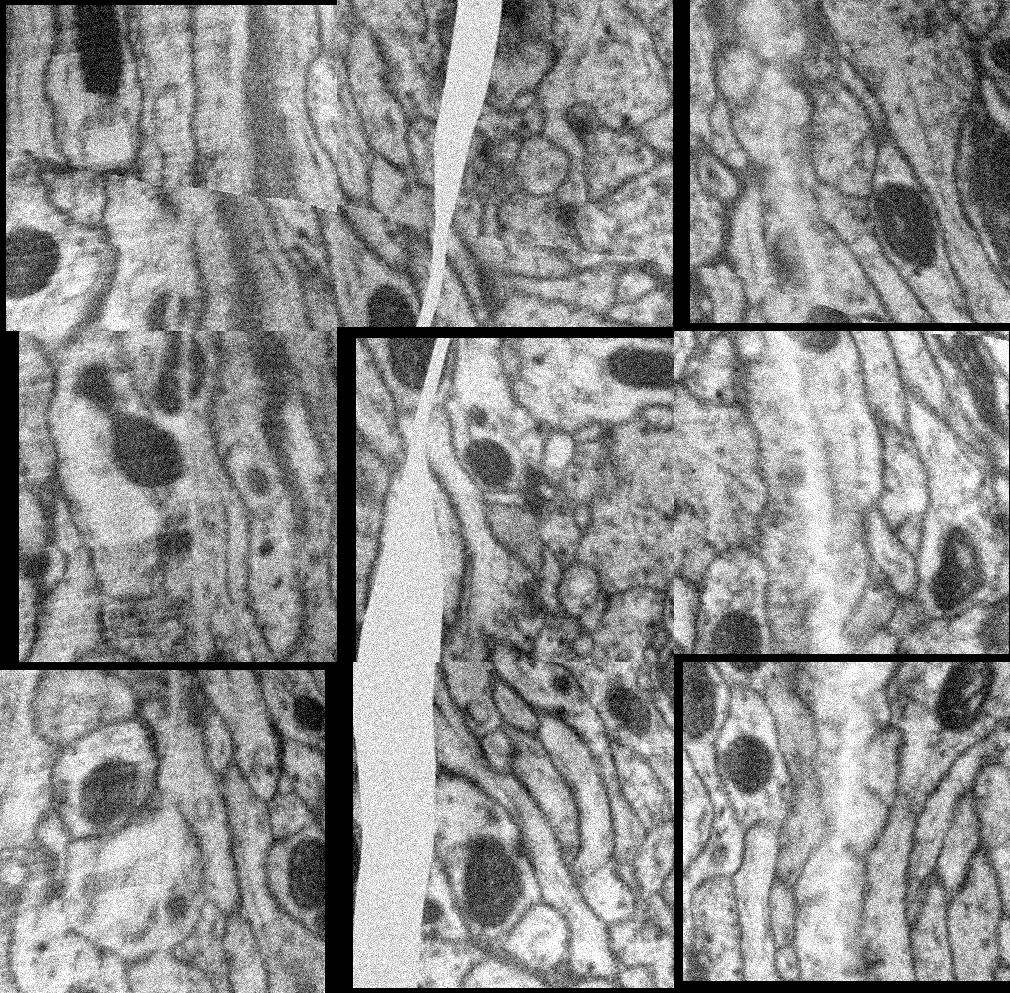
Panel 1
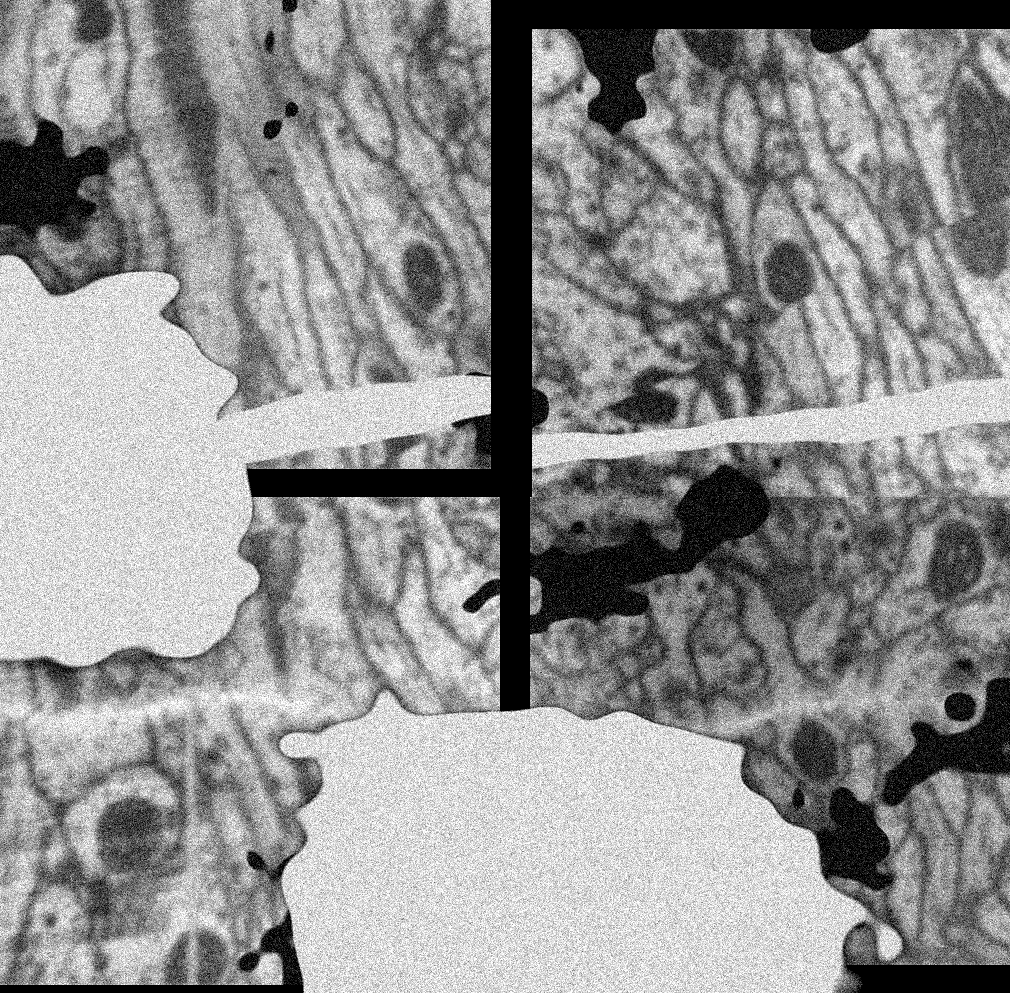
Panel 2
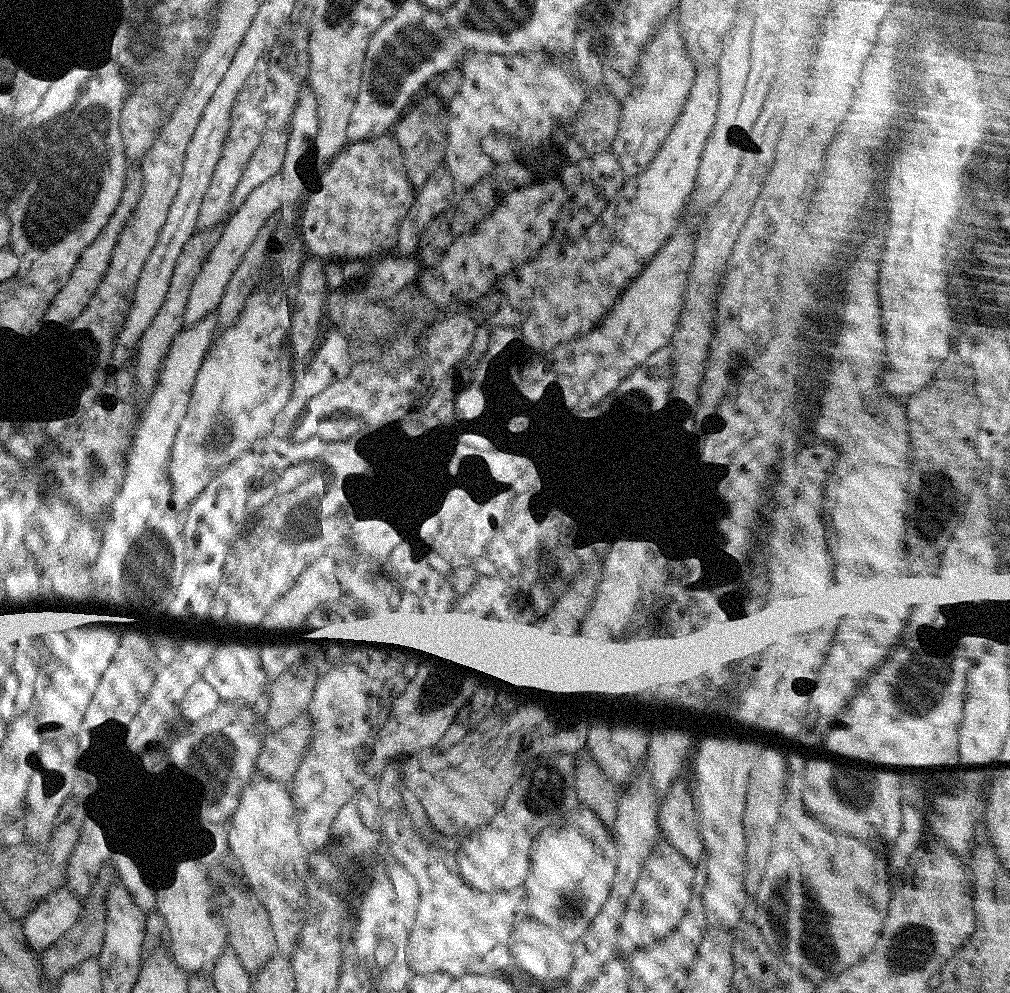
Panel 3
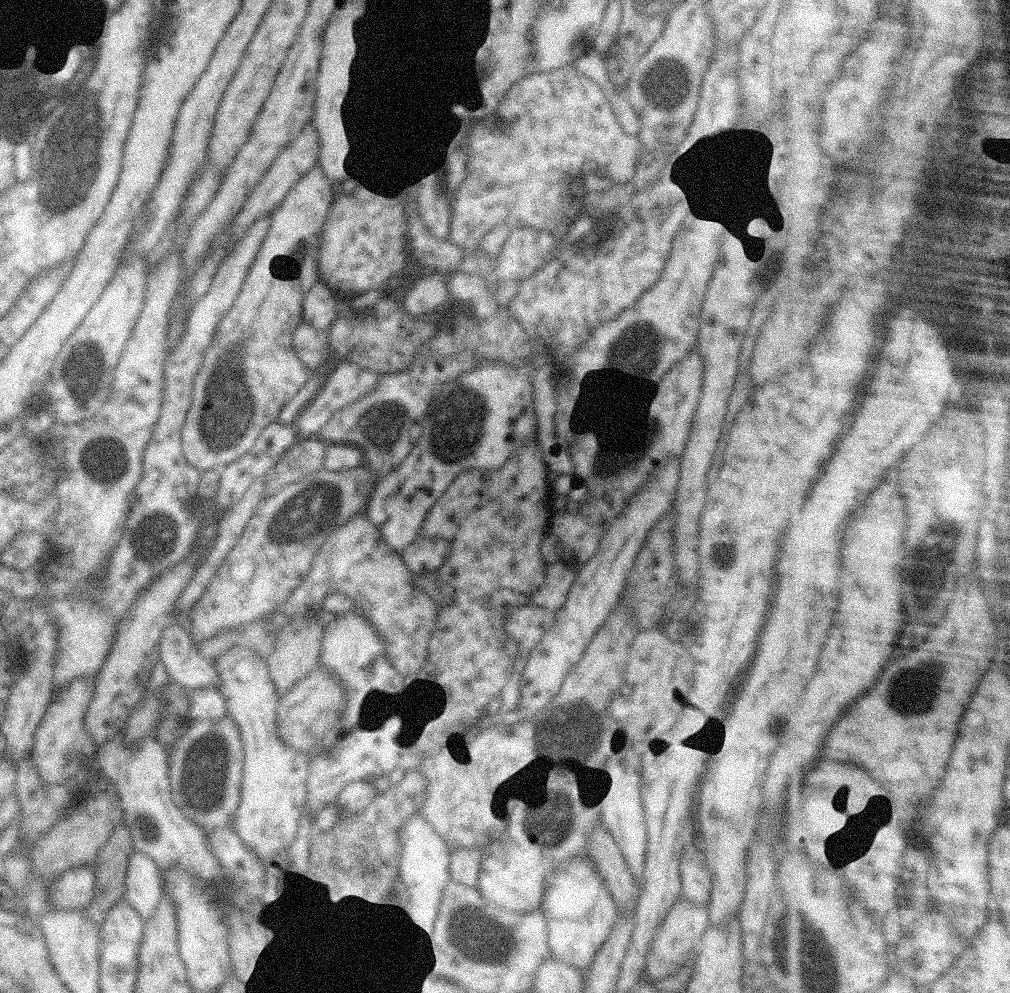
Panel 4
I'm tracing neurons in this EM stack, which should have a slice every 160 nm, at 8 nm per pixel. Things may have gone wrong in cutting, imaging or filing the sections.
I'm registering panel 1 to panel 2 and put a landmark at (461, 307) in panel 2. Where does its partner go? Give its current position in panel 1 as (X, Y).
(459, 354)

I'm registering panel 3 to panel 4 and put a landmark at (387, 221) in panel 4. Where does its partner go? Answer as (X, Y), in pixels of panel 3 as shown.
(381, 177)

